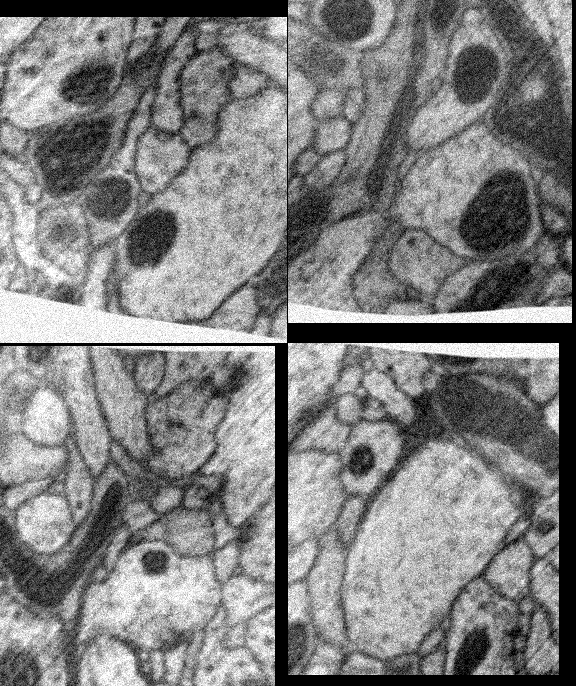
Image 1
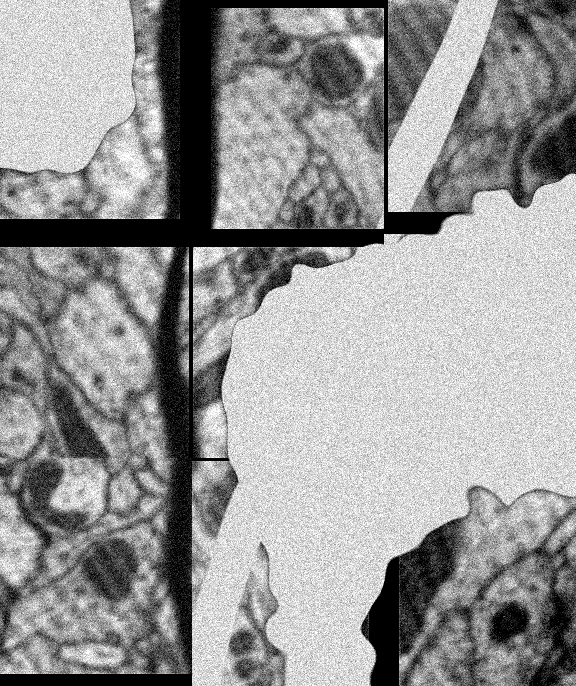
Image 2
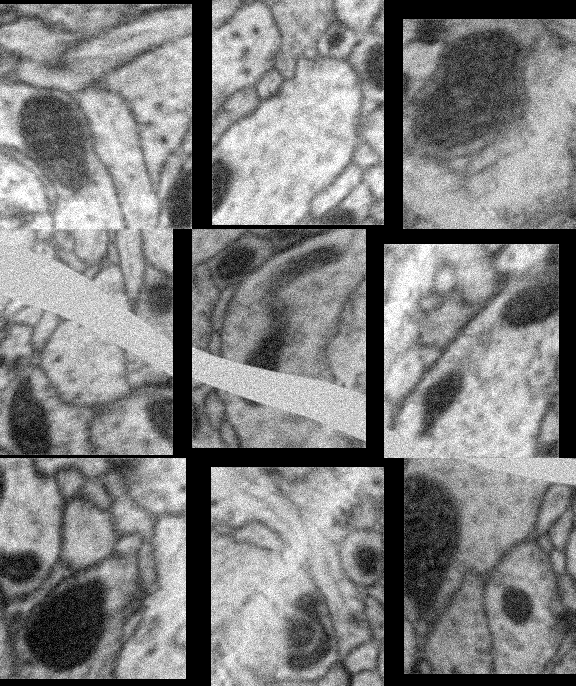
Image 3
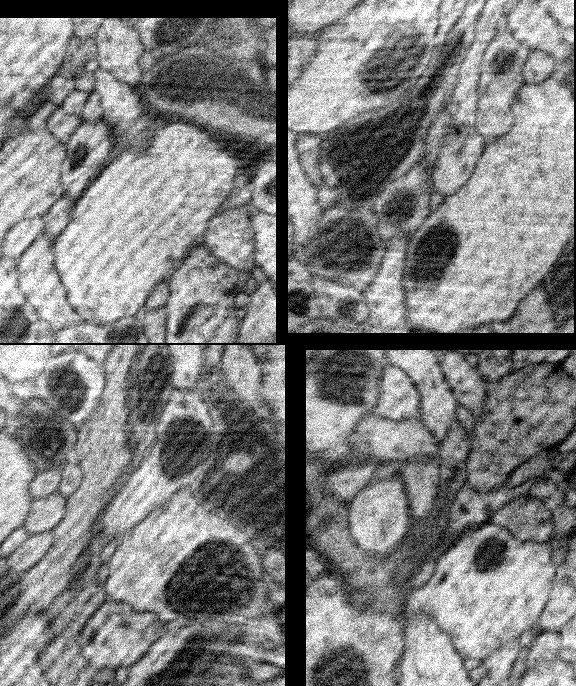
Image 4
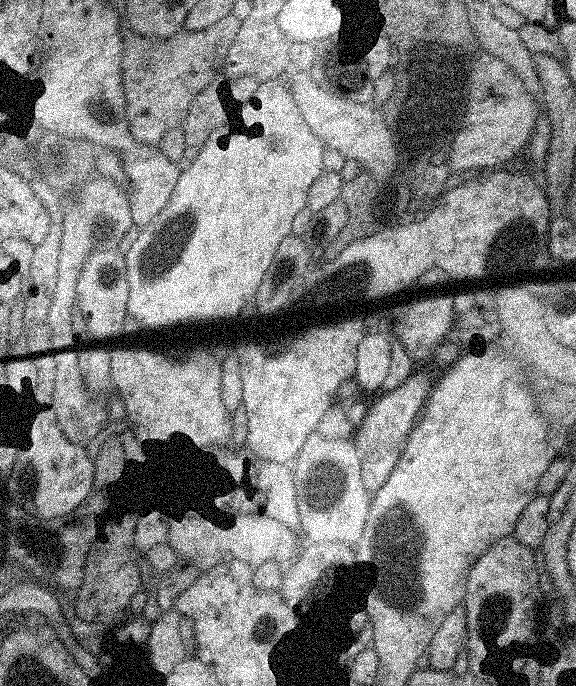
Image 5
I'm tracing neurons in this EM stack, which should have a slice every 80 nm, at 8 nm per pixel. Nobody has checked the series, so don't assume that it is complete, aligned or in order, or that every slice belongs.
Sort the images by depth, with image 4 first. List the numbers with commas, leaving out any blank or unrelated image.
4, 1, 5, 2, 3

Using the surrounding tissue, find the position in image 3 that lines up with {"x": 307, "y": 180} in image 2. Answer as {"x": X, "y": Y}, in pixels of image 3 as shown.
{"x": 344, "y": 182}

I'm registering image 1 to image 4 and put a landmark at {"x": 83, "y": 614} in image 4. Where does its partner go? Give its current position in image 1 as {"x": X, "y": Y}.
{"x": 384, "y": 237}

